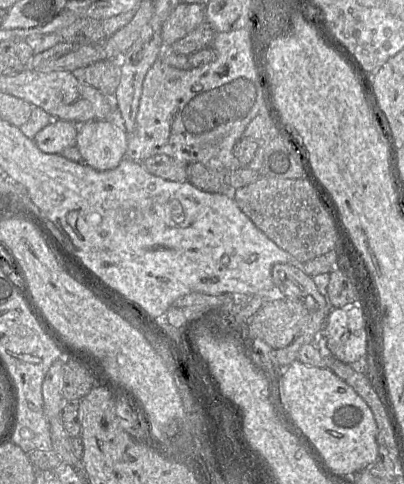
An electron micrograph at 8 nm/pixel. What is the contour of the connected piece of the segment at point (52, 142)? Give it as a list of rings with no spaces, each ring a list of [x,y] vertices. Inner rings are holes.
[[[54,120],[34,137],[37,147],[47,154],[60,154],[64,149],[75,146],[79,125],[63,120]]]

